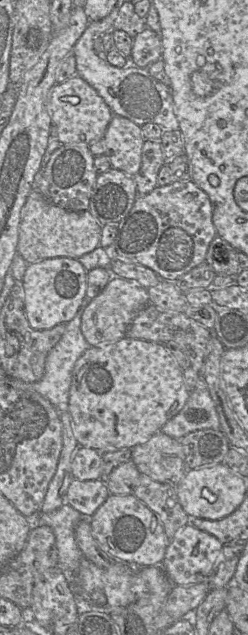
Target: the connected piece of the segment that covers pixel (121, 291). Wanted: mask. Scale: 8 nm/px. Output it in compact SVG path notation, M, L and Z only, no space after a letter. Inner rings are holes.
M112 277L106 287L91 300L81 318L81 331L92 347L104 346L124 338L128 328L149 303L147 289L121 277Z

